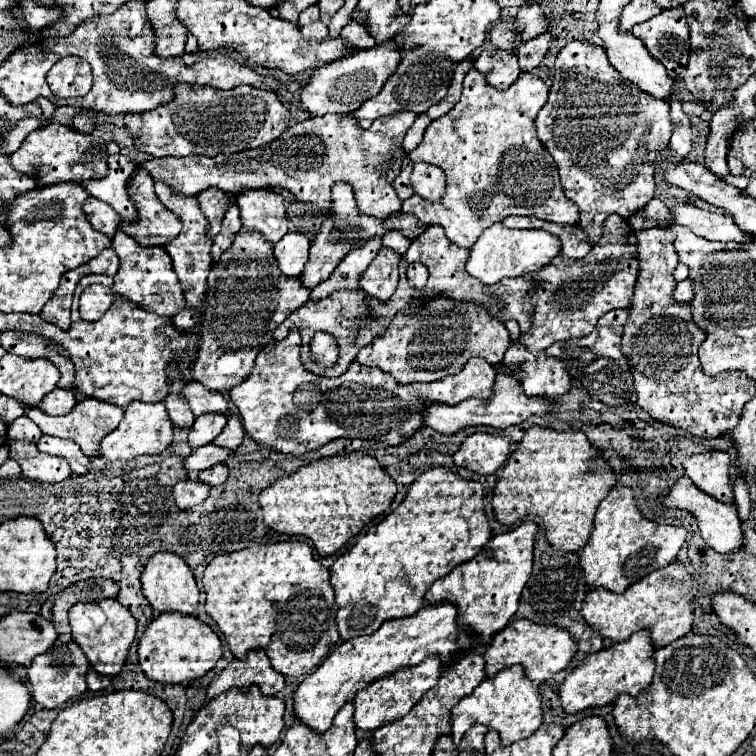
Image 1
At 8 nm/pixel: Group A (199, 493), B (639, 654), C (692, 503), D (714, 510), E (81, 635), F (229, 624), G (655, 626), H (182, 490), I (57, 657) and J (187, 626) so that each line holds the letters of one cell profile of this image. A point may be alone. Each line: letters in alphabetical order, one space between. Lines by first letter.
A H
B
C D
E
F
G
I
J

